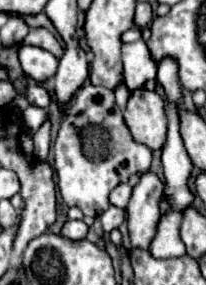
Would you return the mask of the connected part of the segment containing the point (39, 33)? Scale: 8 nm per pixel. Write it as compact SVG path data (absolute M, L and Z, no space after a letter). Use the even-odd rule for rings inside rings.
M33 28L33 30L25 36L23 44L31 44L31 46L45 48L45 50L49 50L53 56L57 56L57 58L61 58L61 54L63 54L63 48L61 48L61 44L57 42L57 38L55 38L49 30L45 30L45 28Z

